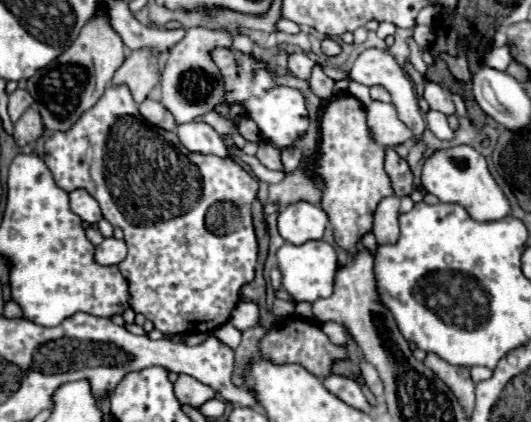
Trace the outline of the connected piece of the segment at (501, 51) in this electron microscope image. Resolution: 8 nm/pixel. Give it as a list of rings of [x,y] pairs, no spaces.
[[[498,47],[498,49],[492,49],[486,59],[484,59],[484,65],[486,67],[492,67],[496,71],[506,71],[508,65],[512,63],[512,55],[510,55],[510,49],[508,47]]]

